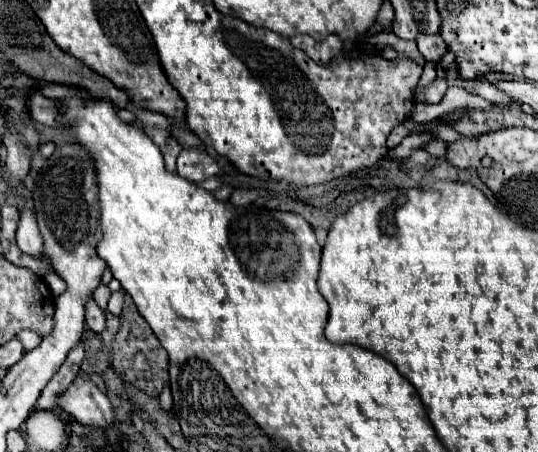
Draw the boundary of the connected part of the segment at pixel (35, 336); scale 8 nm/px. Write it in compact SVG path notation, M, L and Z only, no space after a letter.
M21 331L17 337L21 339L21 343L23 343L25 351L35 349L35 347L41 343L41 339L43 339L43 337L41 337L39 333L35 333L35 331Z

